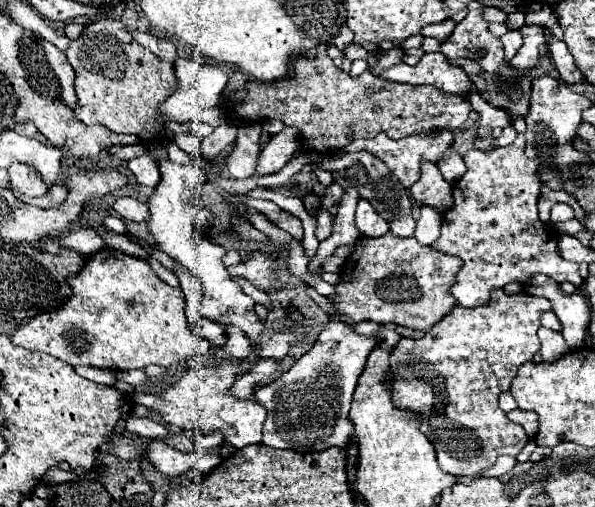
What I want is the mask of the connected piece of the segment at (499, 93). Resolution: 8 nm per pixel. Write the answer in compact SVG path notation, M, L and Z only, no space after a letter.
M479 70L483 80L487 80L487 90L481 96L495 108L505 110L511 118L525 118L529 114L529 98L531 98L531 78L527 74L505 78L499 72L489 74Z

